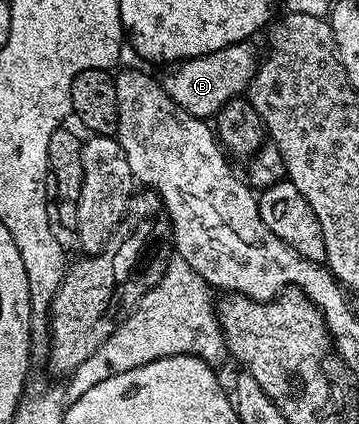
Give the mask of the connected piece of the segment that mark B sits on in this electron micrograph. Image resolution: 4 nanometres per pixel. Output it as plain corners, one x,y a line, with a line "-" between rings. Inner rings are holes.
249,43
229,44
227,48
216,50
207,56
197,56
195,60
175,63
166,77
161,77
163,91
167,93
188,114
203,118
214,118
221,107
234,97
241,97
249,89
250,80
256,71
254,52

